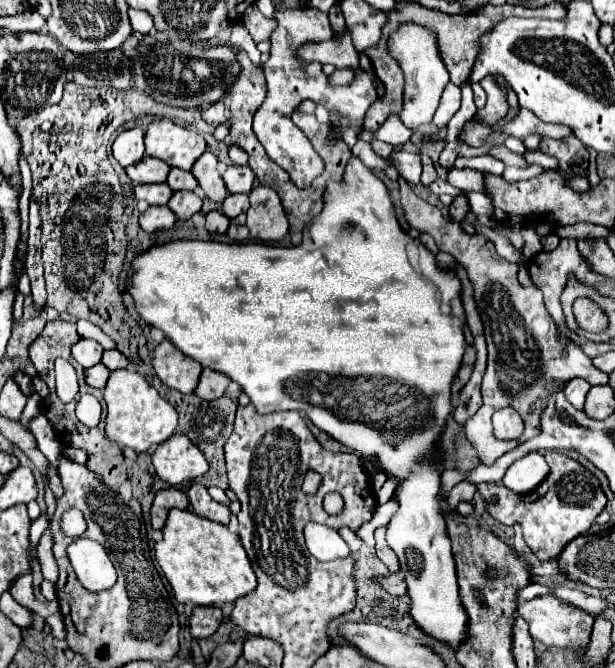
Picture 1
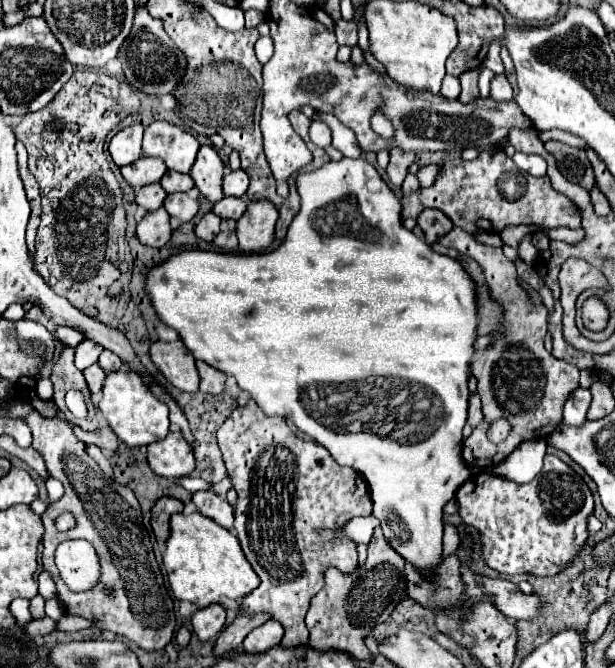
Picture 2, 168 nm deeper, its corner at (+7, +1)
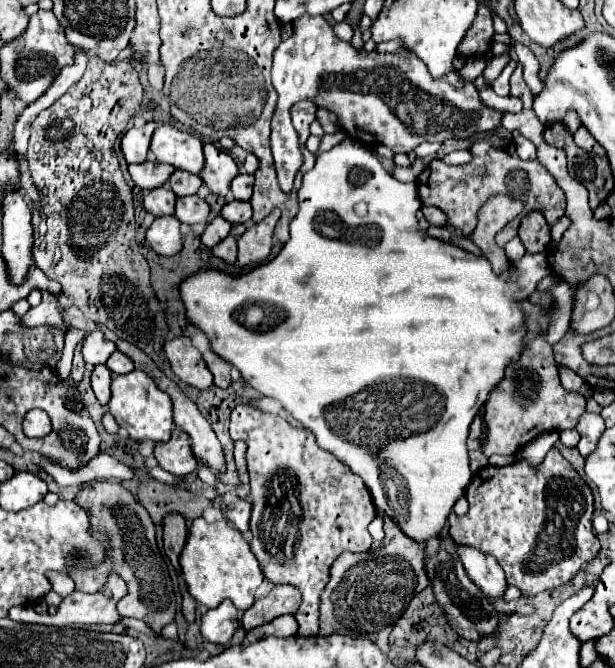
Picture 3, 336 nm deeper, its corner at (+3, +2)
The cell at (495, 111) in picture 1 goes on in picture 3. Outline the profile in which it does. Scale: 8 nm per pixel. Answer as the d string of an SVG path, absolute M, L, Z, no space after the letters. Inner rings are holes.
M520 64L516 66L516 70L514 70L512 78L510 78L510 96L520 98L522 104L524 104L524 108L532 108L534 96L532 96L532 92L530 92L530 88L526 86L526 82L522 80L522 66L520 66Z

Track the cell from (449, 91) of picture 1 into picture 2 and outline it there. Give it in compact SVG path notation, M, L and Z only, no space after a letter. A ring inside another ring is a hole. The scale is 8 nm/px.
M446 75L446 77L444 77L444 83L442 83L440 93L442 93L444 97L448 97L450 101L452 101L452 99L456 99L456 97L460 95L460 81L458 81L458 77Z

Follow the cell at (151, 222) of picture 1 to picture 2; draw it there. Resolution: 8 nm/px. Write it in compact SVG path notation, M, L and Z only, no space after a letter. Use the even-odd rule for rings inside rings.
M160 207L156 211L148 211L136 227L136 235L138 235L140 243L150 245L150 247L166 245L170 239L170 233L172 233L170 215L166 213L164 207Z

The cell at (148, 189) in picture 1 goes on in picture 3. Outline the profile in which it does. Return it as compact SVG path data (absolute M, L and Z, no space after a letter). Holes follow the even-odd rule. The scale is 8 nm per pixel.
M166 186L150 190L144 194L144 208L146 212L154 214L154 216L168 216L174 214L174 202L176 202L176 194Z

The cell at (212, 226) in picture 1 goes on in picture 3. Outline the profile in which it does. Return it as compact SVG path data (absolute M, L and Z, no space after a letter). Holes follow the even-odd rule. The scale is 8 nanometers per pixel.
M222 216L214 218L214 220L206 226L206 230L204 230L204 234L202 234L202 244L204 244L206 248L214 248L220 240L224 240L224 238L230 234L230 228L232 228L232 224L228 224L228 220L224 220Z

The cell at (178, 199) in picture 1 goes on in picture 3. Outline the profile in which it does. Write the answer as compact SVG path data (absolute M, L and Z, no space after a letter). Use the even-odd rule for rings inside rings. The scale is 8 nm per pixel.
M184 196L176 200L174 216L184 224L206 224L210 214L210 206L206 200L194 196Z

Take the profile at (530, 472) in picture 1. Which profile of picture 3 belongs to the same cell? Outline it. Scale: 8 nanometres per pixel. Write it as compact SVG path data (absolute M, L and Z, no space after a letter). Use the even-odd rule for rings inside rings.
M544 432L544 436L538 436L536 440L532 440L532 444L526 444L526 446L522 448L522 452L516 454L516 458L518 458L518 460L524 458L524 460L528 460L532 466L536 466L536 464L540 464L540 462L544 460L546 452L558 442L558 438L560 438L558 432Z

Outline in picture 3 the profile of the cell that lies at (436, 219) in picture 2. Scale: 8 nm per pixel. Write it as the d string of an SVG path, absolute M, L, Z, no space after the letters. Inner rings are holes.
M422 206L422 212L424 212L424 218L430 224L438 224L438 226L444 226L446 224L446 216L438 208L434 208L434 206Z

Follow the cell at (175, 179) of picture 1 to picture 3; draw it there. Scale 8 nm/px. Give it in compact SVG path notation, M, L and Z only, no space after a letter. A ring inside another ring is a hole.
M176 170L170 178L170 188L176 196L192 196L198 192L198 188L202 186L202 178L196 176L196 174L190 174L190 172L184 172L184 170Z

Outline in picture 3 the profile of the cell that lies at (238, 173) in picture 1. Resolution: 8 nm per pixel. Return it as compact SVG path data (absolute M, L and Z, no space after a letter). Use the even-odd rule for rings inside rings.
M238 174L232 180L232 194L236 200L250 200L252 196L252 184L254 184L254 176L250 174Z

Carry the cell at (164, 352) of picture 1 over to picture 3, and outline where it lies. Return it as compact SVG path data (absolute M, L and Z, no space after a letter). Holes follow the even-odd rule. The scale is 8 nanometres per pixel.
M178 336L174 340L168 340L164 344L164 352L170 360L172 370L176 372L176 376L182 382L186 382L198 390L212 386L212 372L206 368L202 354L192 346L190 338Z

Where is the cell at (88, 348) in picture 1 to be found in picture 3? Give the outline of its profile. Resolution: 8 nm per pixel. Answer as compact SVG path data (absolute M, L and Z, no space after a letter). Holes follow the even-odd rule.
M94 330L84 338L84 360L88 366L98 366L104 364L108 360L108 356L112 356L112 352L116 352L116 344L112 340L108 340L102 330Z

